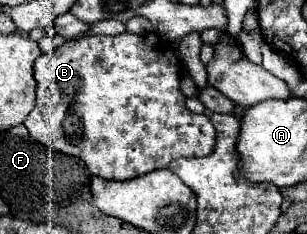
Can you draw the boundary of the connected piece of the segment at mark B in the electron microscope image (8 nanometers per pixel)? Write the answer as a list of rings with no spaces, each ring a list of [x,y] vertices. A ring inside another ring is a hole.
[[[122,33],[122,35],[98,35],[98,37],[82,37],[76,41],[68,41],[62,47],[56,47],[52,53],[44,53],[38,57],[38,63],[34,63],[34,79],[38,83],[36,87],[36,107],[34,111],[28,115],[26,119],[26,129],[30,131],[32,139],[36,139],[38,143],[50,145],[66,155],[72,157],[80,157],[88,171],[92,175],[110,179],[110,181],[126,181],[144,173],[150,173],[154,169],[162,169],[168,167],[170,161],[176,161],[180,157],[206,157],[208,153],[214,151],[216,147],[216,131],[214,125],[210,123],[210,119],[206,115],[196,115],[186,107],[186,97],[180,91],[180,59],[176,59],[176,55],[172,53],[174,47],[166,41],[162,41],[156,33],[144,33],[144,35],[134,35],[134,33]]]

